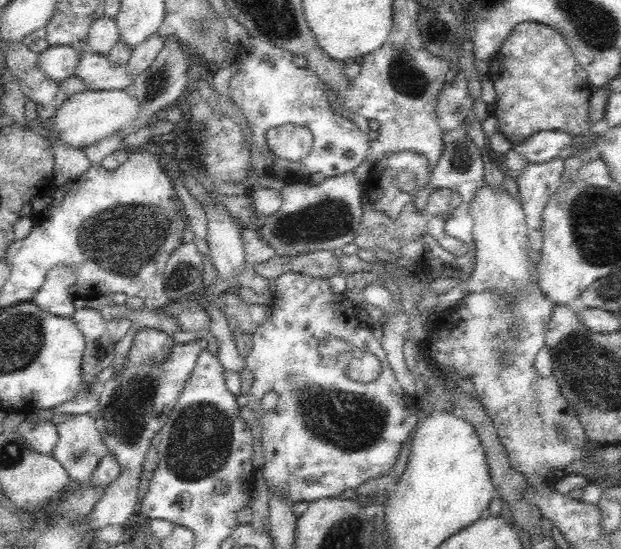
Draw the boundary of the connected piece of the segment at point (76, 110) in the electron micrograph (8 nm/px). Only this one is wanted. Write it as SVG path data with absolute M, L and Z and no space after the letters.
M85 89L84 91L72 94L67 100L56 105L56 112L47 120L45 128L53 131L54 134L57 135L57 138L69 148L85 149L89 145L104 139L115 131L125 131L125 136L127 136L126 128L133 122L133 119L139 113L140 110L137 100L126 90L99 91Z

